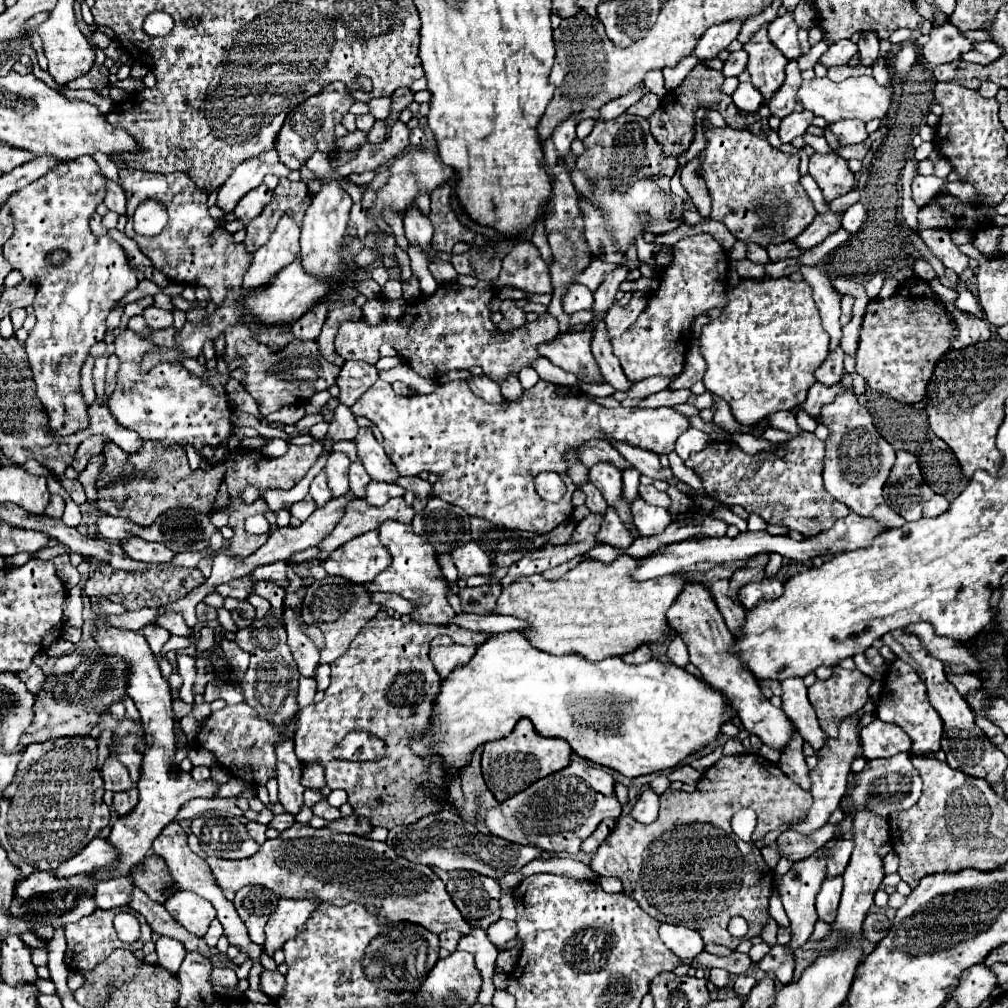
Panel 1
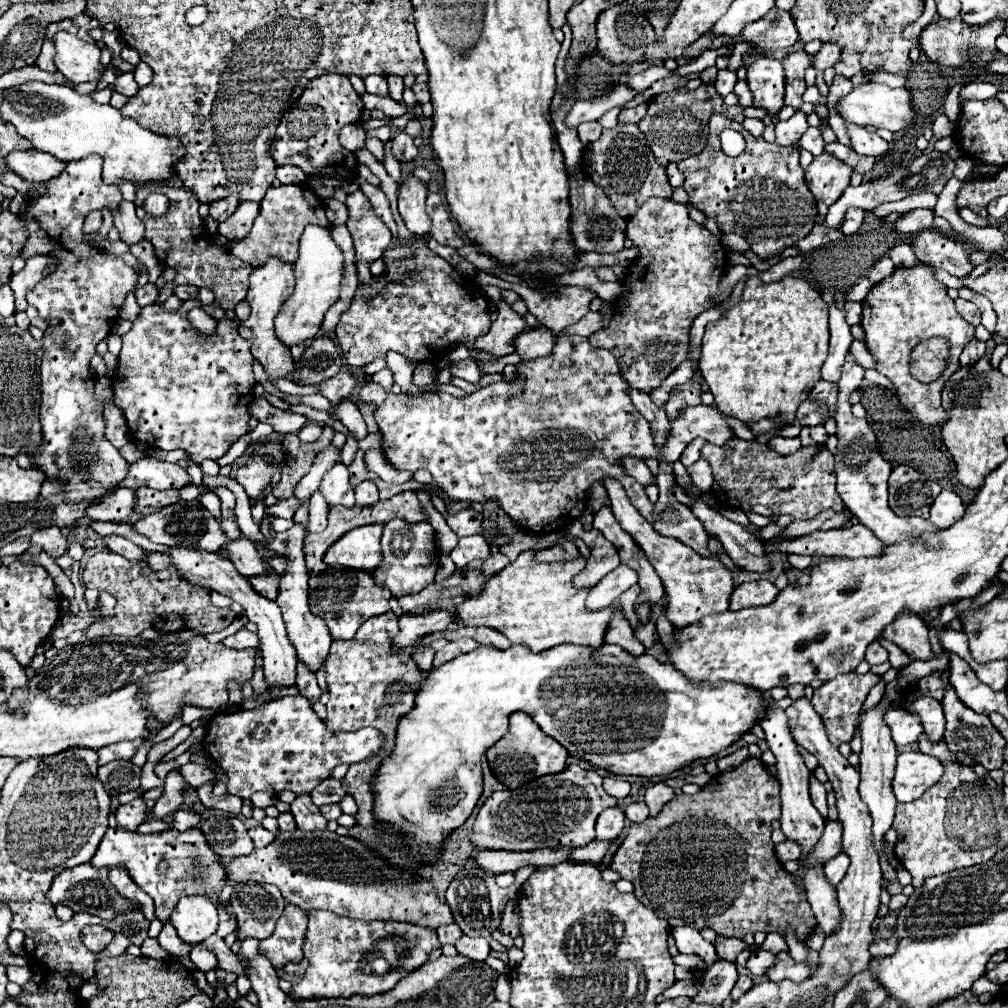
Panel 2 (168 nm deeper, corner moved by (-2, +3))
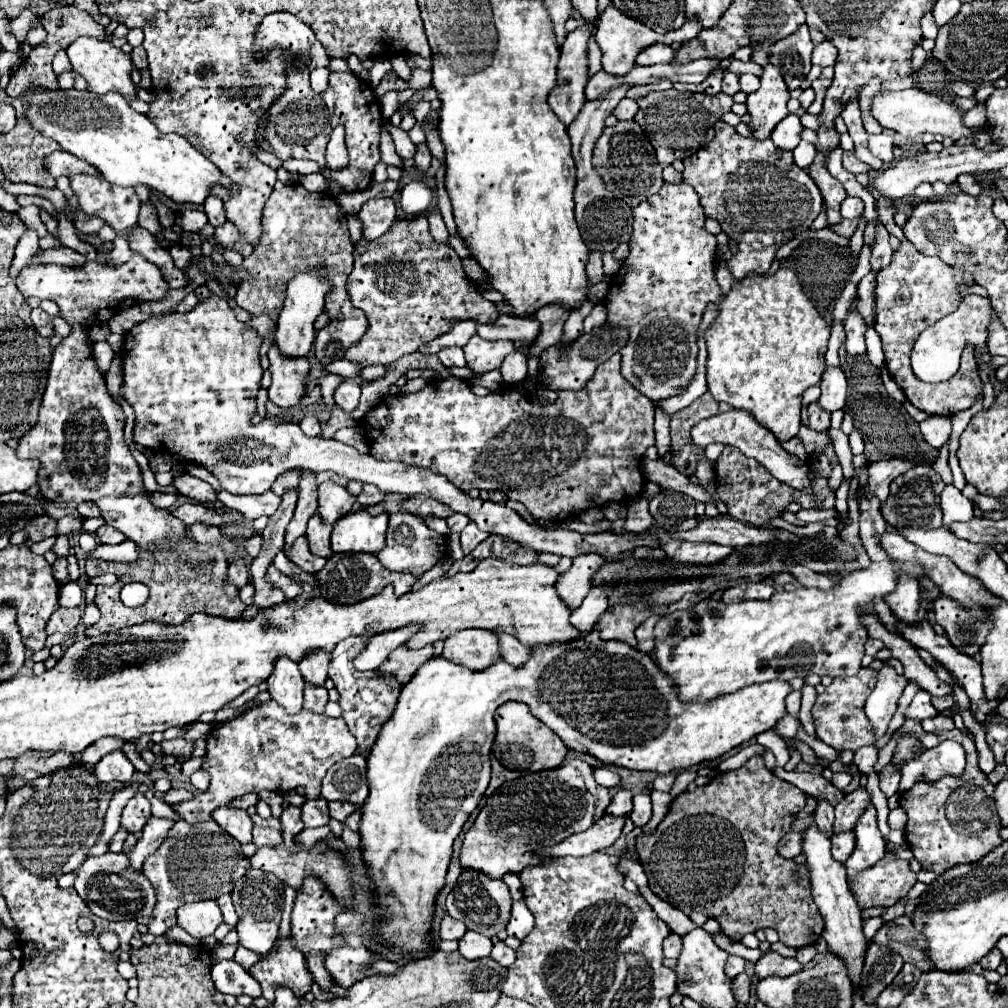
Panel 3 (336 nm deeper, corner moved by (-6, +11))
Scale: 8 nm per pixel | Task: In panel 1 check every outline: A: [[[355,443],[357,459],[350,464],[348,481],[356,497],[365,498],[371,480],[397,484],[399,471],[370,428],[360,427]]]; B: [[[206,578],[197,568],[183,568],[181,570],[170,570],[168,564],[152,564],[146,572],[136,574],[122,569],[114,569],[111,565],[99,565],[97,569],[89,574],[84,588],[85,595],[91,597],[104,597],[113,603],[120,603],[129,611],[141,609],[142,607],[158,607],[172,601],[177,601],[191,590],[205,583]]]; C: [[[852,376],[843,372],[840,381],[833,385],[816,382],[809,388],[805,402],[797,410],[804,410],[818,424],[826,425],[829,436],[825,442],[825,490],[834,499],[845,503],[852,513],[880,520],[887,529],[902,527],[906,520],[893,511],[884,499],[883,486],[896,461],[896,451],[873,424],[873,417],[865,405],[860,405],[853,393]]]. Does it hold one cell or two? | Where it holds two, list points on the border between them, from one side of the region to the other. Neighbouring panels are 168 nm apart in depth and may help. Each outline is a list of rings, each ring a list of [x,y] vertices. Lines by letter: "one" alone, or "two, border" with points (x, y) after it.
A: two, border (357, 456), (360, 457), (364, 470), (371, 479)
B: one
C: two, border (852, 392), (845, 389), (830, 403), (825, 403), (820, 408), (819, 414), (815, 417)

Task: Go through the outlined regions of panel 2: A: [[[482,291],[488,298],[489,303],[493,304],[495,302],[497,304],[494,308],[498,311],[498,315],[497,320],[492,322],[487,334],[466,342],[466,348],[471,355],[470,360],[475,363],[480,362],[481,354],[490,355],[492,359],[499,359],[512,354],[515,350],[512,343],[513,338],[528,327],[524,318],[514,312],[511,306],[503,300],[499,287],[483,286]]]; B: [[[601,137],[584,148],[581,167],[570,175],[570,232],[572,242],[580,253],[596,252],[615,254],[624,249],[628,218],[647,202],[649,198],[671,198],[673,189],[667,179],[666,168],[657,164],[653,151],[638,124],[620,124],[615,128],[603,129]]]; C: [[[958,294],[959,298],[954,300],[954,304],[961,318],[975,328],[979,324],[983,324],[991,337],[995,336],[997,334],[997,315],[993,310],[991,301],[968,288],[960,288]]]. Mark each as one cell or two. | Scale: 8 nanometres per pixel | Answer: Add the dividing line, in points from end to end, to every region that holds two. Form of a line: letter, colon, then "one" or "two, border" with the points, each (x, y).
A: one
B: two, border (581, 166), (582, 171), (610, 199), (617, 212), (627, 219)
C: two, border (959, 297), (967, 299), (978, 308), (981, 323)

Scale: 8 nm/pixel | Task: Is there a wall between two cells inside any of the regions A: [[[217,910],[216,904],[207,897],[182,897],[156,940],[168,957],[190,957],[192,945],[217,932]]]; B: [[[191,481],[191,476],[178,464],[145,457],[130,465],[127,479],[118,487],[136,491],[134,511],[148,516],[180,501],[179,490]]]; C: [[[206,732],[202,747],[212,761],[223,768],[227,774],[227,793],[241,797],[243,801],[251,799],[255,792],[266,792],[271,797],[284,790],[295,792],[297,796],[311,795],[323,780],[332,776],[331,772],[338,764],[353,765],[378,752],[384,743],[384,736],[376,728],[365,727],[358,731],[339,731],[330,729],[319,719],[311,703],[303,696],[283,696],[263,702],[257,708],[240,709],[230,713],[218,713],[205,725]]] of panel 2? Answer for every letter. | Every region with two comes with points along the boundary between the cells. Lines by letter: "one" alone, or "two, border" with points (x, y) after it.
A: two, border (168, 922), (173, 926), (176, 933), (191, 945)
B: two, border (135, 490), (145, 485), (159, 490), (175, 488), (178, 491)
C: one

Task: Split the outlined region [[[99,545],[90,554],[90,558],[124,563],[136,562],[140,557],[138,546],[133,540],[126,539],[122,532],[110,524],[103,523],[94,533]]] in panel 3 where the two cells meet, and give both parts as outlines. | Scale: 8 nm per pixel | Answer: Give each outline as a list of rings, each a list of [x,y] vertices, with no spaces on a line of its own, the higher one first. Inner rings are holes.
[[[103,523],[94,534],[97,537],[98,543],[103,545],[117,545],[126,540],[122,532],[115,530],[110,524],[106,523]]]
[[[129,539],[117,545],[99,544],[90,554],[90,558],[124,563],[136,562],[139,557],[138,546],[136,546],[133,540]]]

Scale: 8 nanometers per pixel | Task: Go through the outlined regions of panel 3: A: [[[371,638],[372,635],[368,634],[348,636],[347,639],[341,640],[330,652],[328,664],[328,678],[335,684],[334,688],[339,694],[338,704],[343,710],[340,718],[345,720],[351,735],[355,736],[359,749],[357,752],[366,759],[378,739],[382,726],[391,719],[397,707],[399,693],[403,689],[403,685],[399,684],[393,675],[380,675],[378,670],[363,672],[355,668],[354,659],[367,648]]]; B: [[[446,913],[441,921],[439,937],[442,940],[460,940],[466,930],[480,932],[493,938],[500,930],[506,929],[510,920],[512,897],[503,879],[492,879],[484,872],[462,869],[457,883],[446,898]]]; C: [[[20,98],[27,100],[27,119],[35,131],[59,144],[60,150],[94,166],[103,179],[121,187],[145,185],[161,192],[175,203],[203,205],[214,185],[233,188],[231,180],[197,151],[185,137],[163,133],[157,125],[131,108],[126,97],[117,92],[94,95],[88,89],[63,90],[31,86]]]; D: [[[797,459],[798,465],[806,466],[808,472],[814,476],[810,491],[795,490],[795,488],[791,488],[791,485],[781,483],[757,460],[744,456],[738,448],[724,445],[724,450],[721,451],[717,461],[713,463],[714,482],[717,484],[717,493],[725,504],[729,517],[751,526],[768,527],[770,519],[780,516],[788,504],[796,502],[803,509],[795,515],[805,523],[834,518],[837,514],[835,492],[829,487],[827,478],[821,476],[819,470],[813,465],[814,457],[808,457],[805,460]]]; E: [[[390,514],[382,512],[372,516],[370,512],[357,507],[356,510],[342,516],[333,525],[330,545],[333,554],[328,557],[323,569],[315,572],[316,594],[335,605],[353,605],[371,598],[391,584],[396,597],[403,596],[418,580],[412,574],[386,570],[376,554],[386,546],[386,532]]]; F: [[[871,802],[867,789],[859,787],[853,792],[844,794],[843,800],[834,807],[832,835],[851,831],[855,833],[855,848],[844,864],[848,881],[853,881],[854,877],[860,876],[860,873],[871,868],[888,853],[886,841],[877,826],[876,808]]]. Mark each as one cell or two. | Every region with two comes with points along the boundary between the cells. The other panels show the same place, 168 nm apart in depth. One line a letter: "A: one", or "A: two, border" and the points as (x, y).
A: one
B: two, border (446, 913), (458, 919), (467, 929)
C: one
D: two, border (834, 508), (821, 507), (819, 509), (808, 507), (803, 509)
E: two, border (333, 553), (363, 551), (375, 555)
F: two, border (870, 803), (857, 818), (852, 831)

